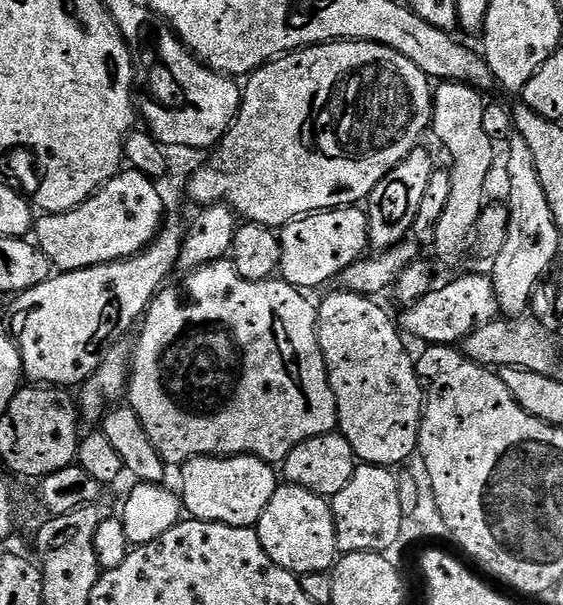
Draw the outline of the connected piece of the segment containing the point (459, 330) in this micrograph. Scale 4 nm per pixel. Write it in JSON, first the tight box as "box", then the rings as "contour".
{"box":[400,273,500,346],"contour":[[[466,273],[447,285],[438,285],[401,311],[400,325],[407,334],[410,332],[412,336],[419,337],[426,345],[453,346],[465,341],[476,327],[495,320],[500,313],[491,278],[486,275],[481,277],[478,273]]]}

